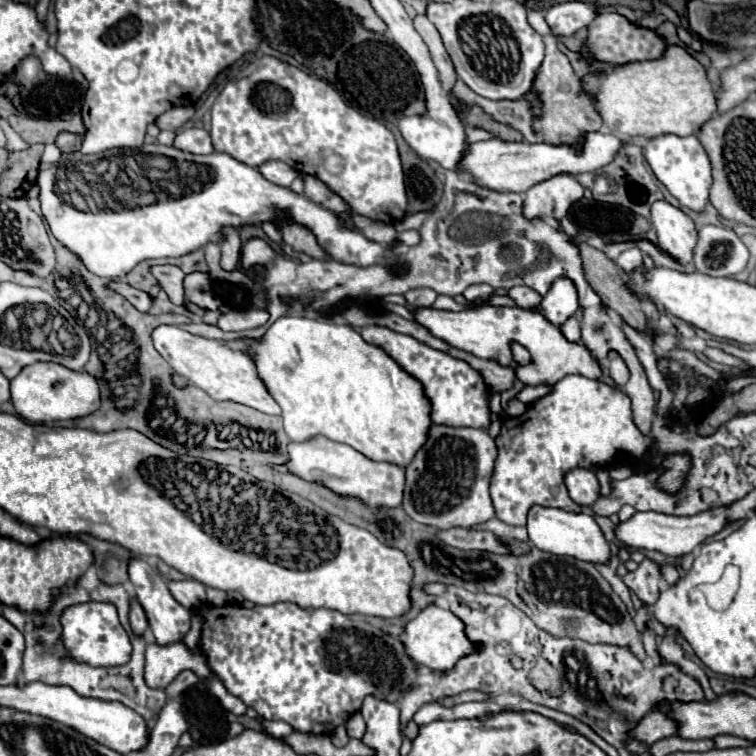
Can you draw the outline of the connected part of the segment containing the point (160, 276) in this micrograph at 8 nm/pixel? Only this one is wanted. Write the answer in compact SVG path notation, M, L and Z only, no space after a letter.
M157 265L151 269L151 273L157 277L159 285L167 291L167 295L171 297L173 303L183 303L185 301L185 293L183 293L183 279L185 273L175 267L175 265Z

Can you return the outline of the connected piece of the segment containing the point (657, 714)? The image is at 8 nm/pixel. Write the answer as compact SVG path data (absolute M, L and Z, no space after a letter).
M651 711L649 715L645 715L641 719L637 729L633 731L633 737L637 741L645 741L645 743L653 745L659 739L677 735L677 729L679 729L679 723L673 717L669 717L663 711Z

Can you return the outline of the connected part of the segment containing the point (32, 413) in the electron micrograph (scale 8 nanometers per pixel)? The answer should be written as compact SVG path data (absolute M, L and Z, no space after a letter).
M57 363L27 365L15 379L11 379L11 403L19 417L29 423L51 423L89 415L99 409L99 399L99 383L91 375L71 371Z

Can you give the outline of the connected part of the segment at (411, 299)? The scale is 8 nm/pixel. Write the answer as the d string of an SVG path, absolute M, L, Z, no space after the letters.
M409 289L405 293L405 299L411 307L431 307L437 299L437 293L433 289Z

